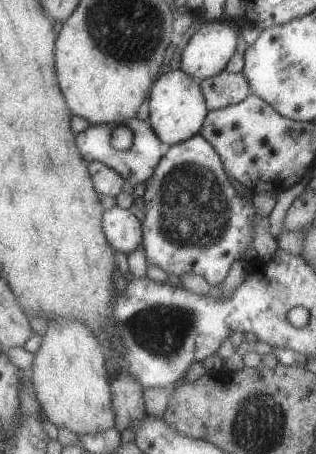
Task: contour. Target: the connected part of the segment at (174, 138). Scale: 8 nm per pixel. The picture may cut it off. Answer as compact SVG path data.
M182 68L175 72L166 71L158 80L151 96L150 106L150 123L167 147L174 147L199 136L203 133L210 115L202 82L187 74Z

